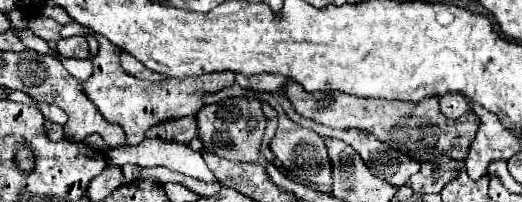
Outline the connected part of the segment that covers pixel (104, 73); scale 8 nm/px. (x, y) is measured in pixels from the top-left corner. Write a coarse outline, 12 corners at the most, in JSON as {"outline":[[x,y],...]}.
{"outline":[[90,30],[99,50],[86,96],[127,144],[166,119],[196,115],[206,93],[234,83],[198,79],[142,81],[121,49]]}

